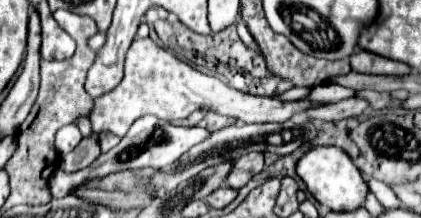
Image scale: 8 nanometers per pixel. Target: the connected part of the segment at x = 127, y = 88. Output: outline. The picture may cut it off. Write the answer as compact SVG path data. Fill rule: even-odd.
M136 38L126 54L124 80L108 92L108 96L100 96L94 100L94 110L90 116L94 132L108 130L116 136L124 136L134 120L144 114L154 114L166 122L188 118L194 110L220 112L224 116L232 116L246 124L250 122L286 122L296 114L306 112L308 108L316 108L322 102L312 100L280 100L268 96L252 96L238 92L218 78L208 76L190 64L178 60L172 52L158 48L150 38Z

